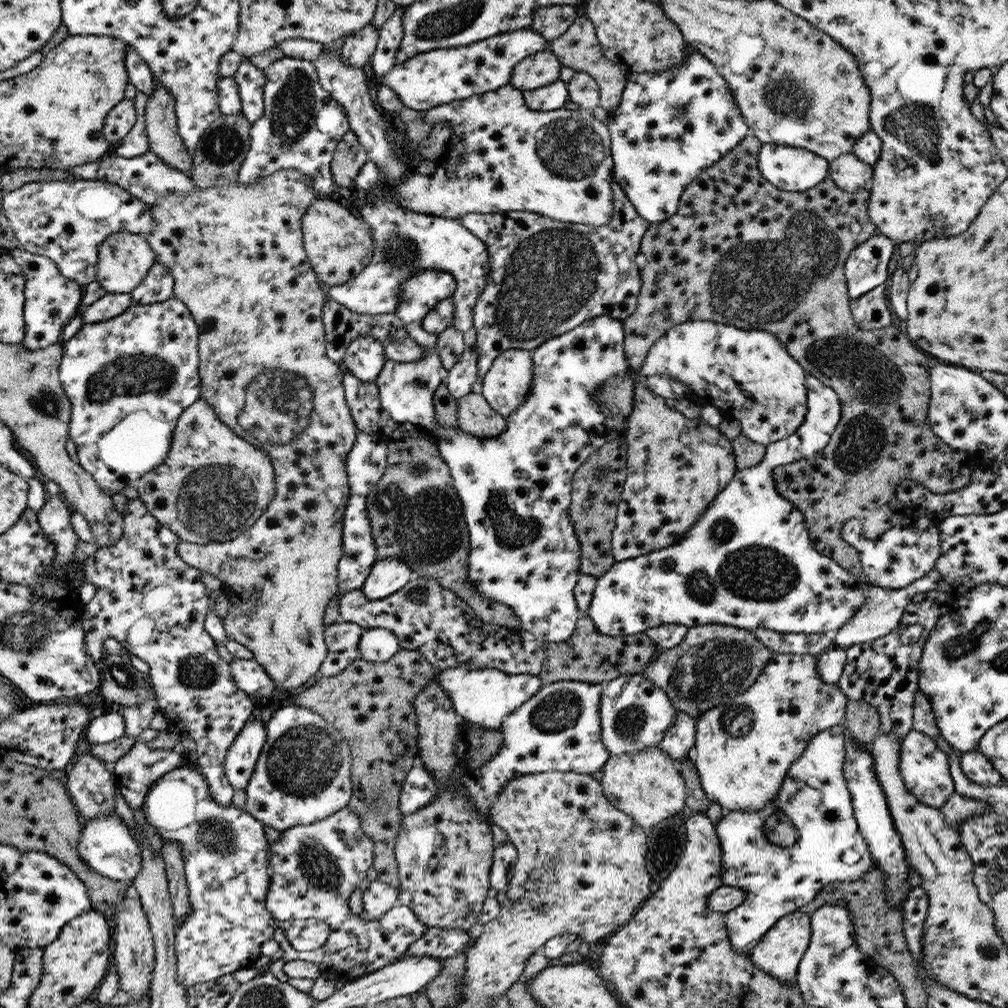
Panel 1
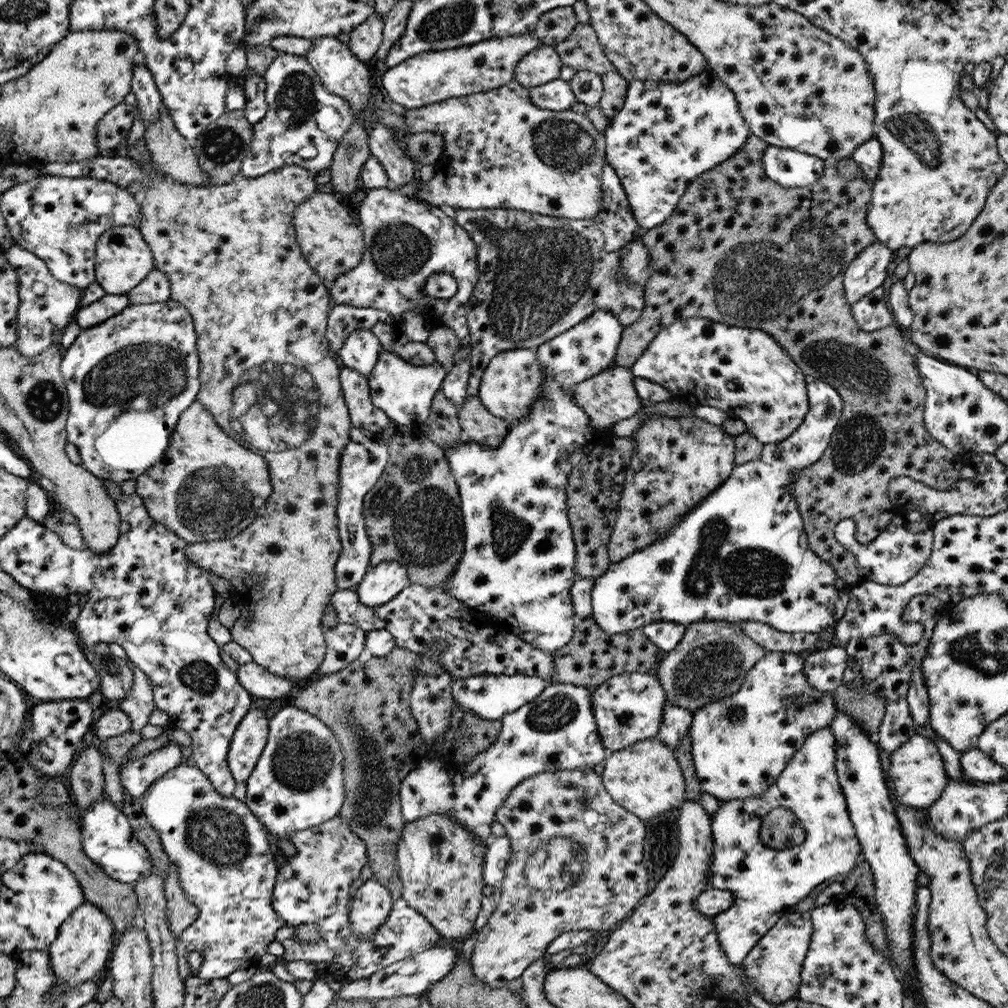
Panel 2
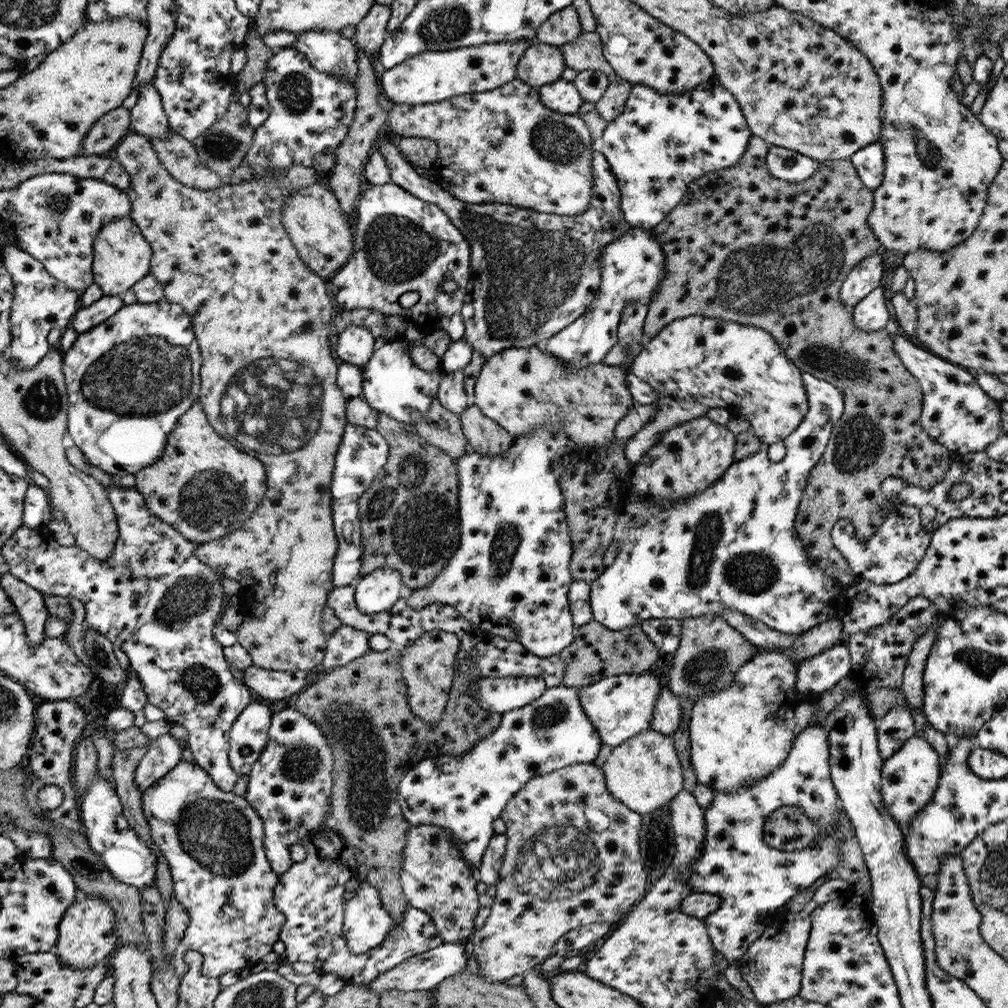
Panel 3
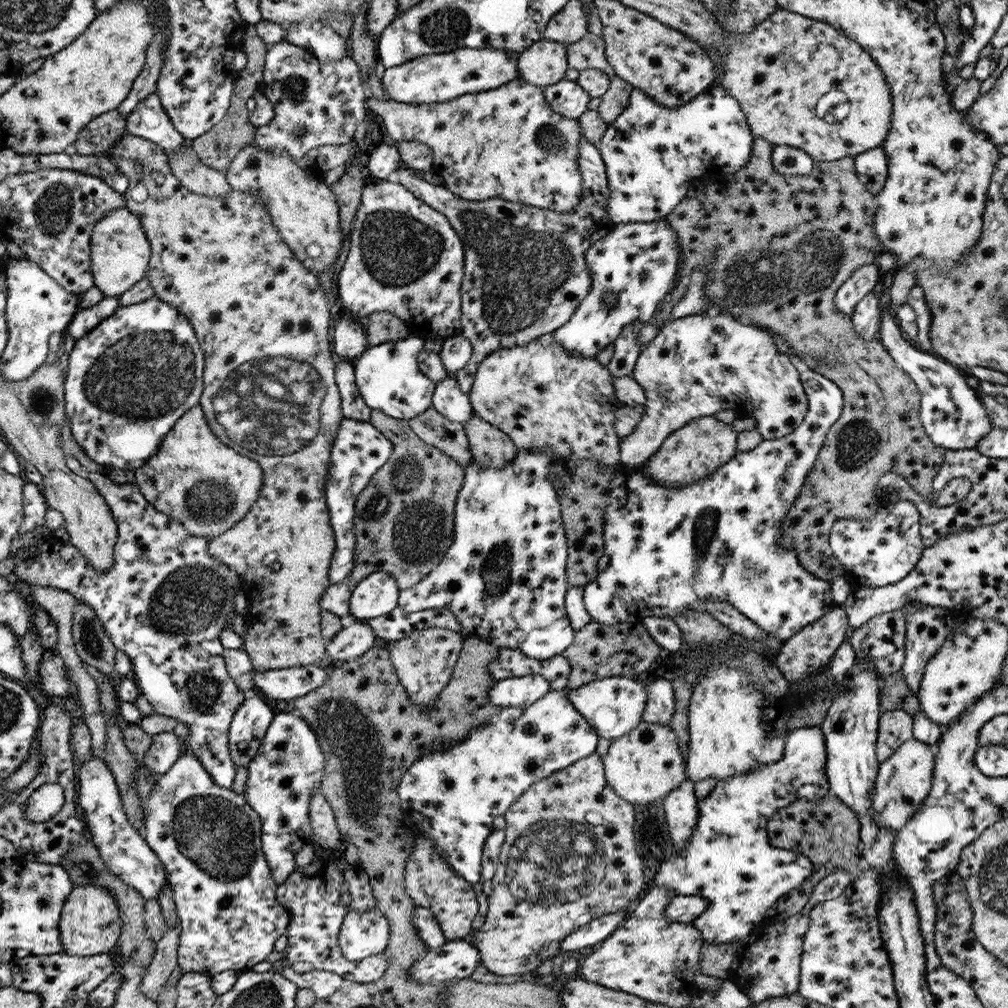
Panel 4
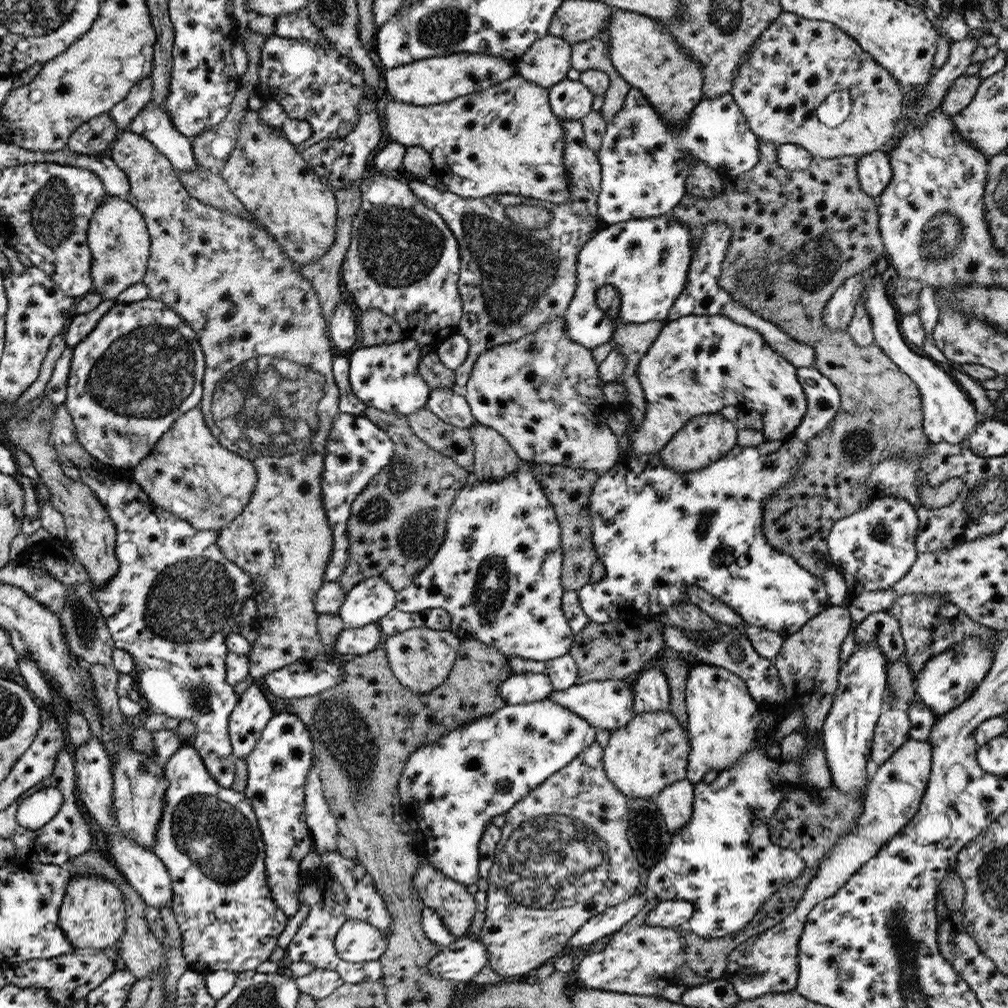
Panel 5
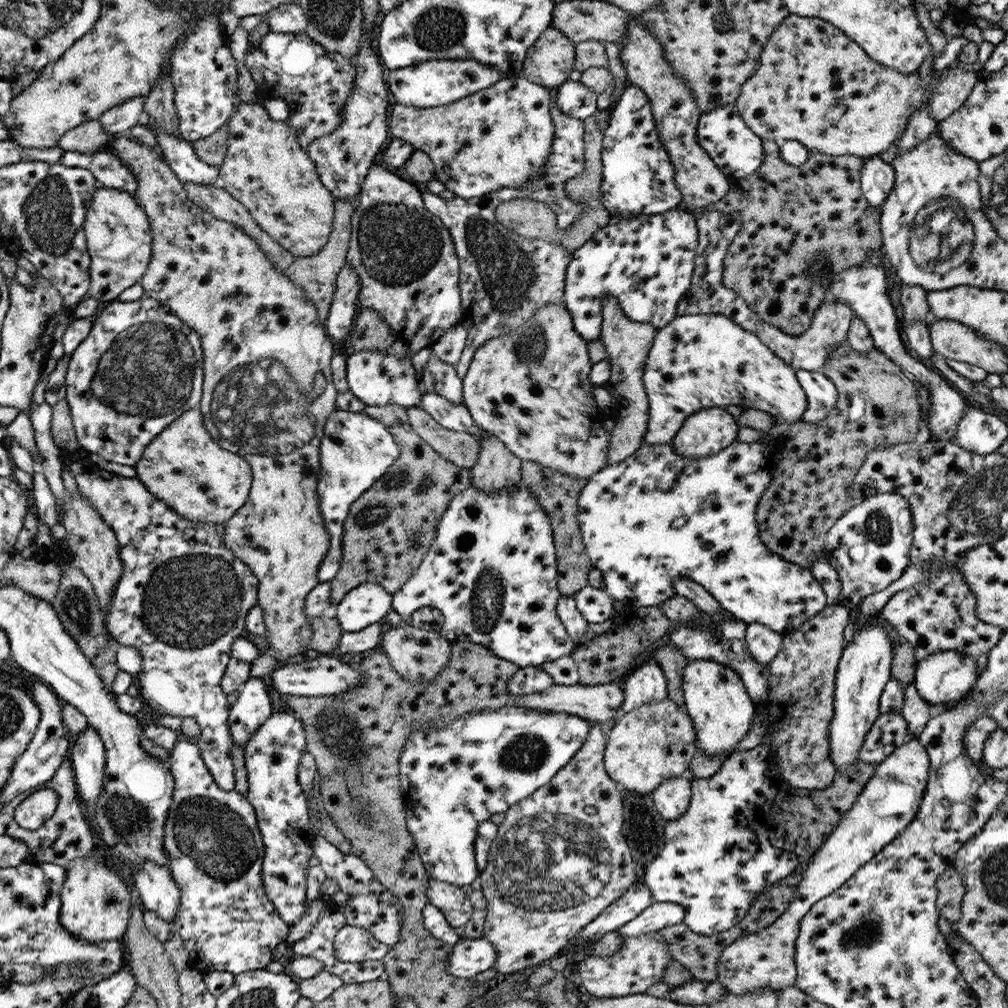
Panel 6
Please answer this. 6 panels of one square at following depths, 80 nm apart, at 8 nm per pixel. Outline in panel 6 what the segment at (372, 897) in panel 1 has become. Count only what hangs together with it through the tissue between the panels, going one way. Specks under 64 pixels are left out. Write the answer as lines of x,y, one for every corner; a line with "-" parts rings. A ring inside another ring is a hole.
346,925
335,936
335,953
340,961
362,963
383,960
390,946
379,941
368,929

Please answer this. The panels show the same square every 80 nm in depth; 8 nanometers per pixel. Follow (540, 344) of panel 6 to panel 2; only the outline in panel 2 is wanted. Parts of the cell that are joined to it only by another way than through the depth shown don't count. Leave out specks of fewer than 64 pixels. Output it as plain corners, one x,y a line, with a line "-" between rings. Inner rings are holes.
520,348
500,352
490,360
488,367
484,369
484,375
480,378
477,392
480,404
490,414
505,420
508,427
519,423
528,415
532,404
544,396
543,381
546,378
546,369
544,365
540,365
536,351
536,349
-
612,367
575,386
572,400
589,416
593,431
607,431
618,421
630,418
640,411
643,401
638,397
634,378
630,368

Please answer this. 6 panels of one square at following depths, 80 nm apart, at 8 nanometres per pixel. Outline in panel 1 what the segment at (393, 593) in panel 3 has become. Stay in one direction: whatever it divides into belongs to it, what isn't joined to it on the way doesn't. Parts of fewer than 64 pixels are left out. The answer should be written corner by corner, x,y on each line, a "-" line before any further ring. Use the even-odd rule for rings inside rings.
387,556
371,568
366,583
360,590
370,600
380,600
399,591
414,578
413,570
398,557

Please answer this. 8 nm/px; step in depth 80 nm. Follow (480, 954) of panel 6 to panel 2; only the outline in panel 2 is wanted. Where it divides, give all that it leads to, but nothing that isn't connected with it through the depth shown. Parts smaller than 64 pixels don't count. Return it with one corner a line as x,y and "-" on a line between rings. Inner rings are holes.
432,946
429,950
416,954
409,959
400,960
399,963
392,964
391,967
384,968
367,979
358,979
351,983
346,983
336,993
337,998
343,1000
370,1000
375,1004
384,998
394,998
404,995
425,996
426,991
439,980
442,980
456,962
458,954
452,946

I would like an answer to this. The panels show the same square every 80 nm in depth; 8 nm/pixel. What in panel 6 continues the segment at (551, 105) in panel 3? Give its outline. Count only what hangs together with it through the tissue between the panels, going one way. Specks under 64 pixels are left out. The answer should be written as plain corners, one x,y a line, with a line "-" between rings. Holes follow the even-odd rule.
564,81
557,86
555,105
560,112
572,118
582,119
597,112
597,96
591,88
580,81

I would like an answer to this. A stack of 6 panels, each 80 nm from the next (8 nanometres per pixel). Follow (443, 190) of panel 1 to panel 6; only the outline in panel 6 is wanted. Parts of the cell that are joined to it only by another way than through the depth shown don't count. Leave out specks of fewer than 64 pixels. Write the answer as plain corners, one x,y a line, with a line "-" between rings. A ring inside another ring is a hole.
525,76
504,77
484,90
444,106
416,108
396,103
391,114
392,138
425,152
433,162
435,179
455,196
475,199
501,188
521,188
535,176
545,174
545,164
553,153
555,126
551,107
551,92
544,85
534,84

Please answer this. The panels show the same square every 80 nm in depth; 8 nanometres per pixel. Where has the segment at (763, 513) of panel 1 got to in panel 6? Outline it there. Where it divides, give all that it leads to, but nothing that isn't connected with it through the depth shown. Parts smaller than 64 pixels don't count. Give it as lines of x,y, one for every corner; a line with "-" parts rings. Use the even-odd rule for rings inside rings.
798,370
796,377
807,397
807,410
803,421
812,425
820,424
828,413
836,410
839,395
836,385
822,372
-
735,440
729,444
724,450
705,456
704,458
687,458
683,454
676,454
671,447
671,442
664,444
650,444
640,447
632,456
622,460
618,464
606,465
604,469
596,472
596,475
588,478
584,488
581,489
579,500
577,500
577,519
583,536
585,551
592,561
593,568
597,568
602,572
604,587
595,588
589,584
582,587
575,594
575,603
582,617
589,623
601,623
608,619
615,618
613,602
622,602
627,609
628,614
642,612
645,607
662,606
665,600
677,594
674,590
673,580
675,578
686,578
701,584
721,605
722,608
734,617
750,623
758,623
765,627
771,628
779,632
782,636
788,636
800,628
804,622
810,620
816,614
820,613
826,606
828,601
824,589
820,583
811,575
808,568
784,560
780,555
768,550
758,536
758,526
754,526
754,514
756,514
756,504
760,502
760,497
764,494
764,490
768,488
771,481
771,472
775,470
777,461
780,459
778,442
774,442
774,446
770,450
766,446
762,447
760,441
755,443
-
684,516
686,524
676,528
674,520

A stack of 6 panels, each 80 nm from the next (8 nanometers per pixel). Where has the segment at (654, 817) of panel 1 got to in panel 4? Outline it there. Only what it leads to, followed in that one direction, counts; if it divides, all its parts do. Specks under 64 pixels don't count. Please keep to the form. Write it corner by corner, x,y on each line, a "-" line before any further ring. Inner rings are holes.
643,720
628,734
612,740
608,754
602,759
608,786
633,806
664,798
687,779
684,757
670,724

